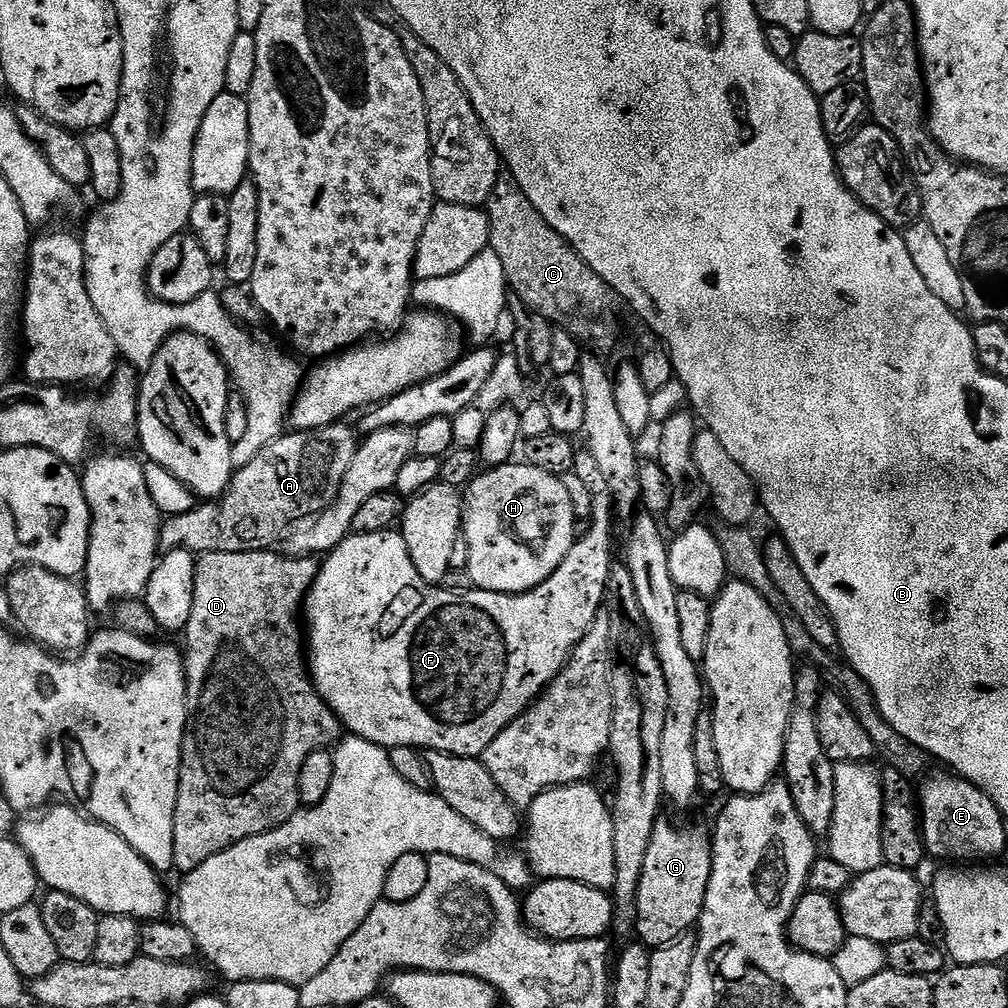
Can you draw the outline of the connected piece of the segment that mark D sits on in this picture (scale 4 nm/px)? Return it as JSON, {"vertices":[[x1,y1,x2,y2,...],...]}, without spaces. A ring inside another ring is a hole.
{"vertices":[[265,550,263,552,205,552,196,561,196,573,194,574,194,606,190,610,190,622,184,628,182,639,184,639,183,658,184,673,188,679,188,729,184,731,184,749,182,750,182,758,180,759,180,785,178,786,178,802,174,810,174,868,180,874,187,874,194,871,198,866,202,866,202,862,206,862,206,858,214,858,214,854,218,854,222,850,226,850,230,846,234,846,238,842,242,842,251,836,257,836,263,832,269,832,272,828,282,826,290,819,292,815,301,807,298,798,298,770,302,770,302,762,306,762,306,758,310,758,312,752,319,752,325,746,332,746,341,739,342,725,338,717,334,715,328,704,316,693,316,685,312,682,309,665,306,663,306,648,302,643,302,624,296,621,296,615,301,615,304,598,312,589,312,584,316,580,316,575,320,573,320,564,311,556,289,556,281,554,279,556,276,550]]}

